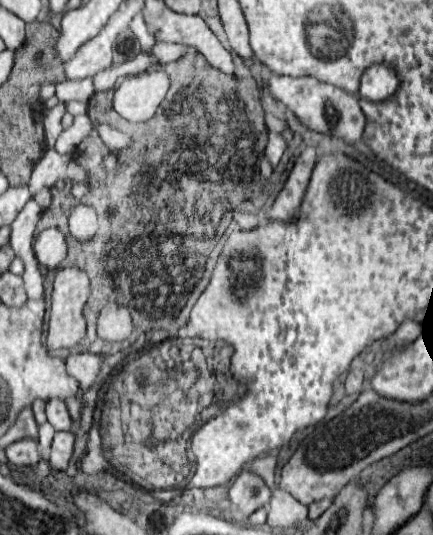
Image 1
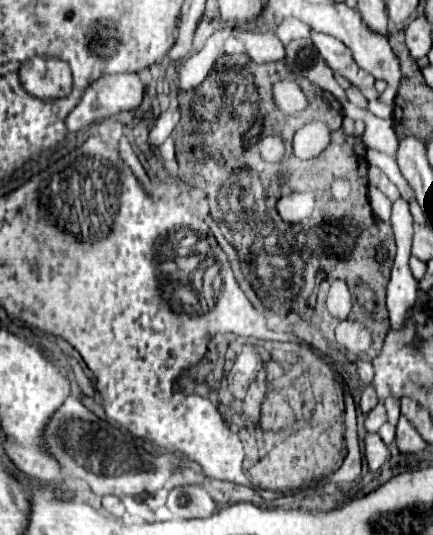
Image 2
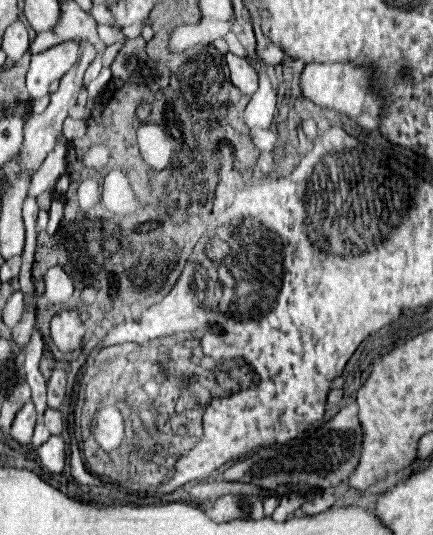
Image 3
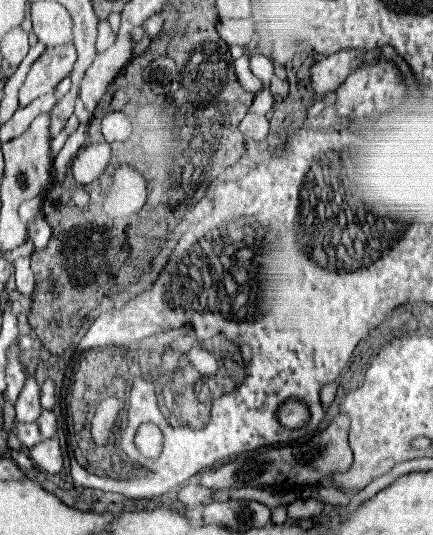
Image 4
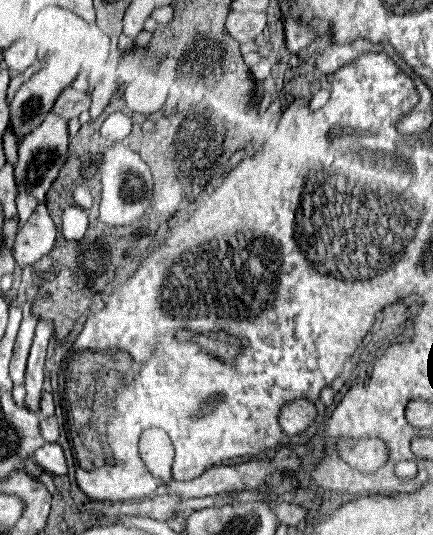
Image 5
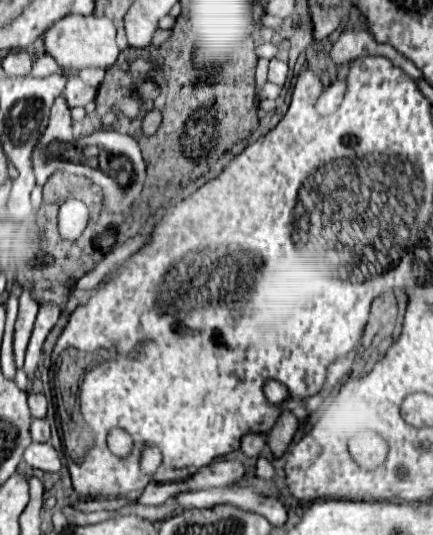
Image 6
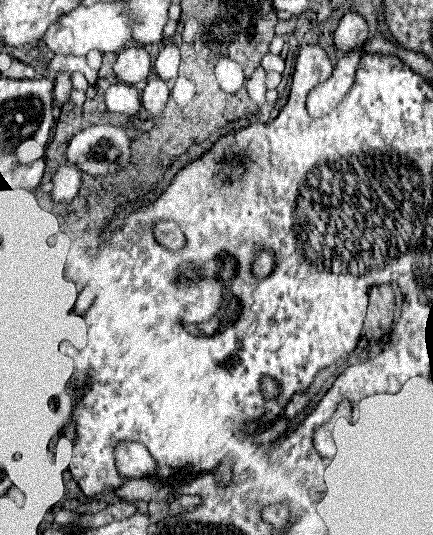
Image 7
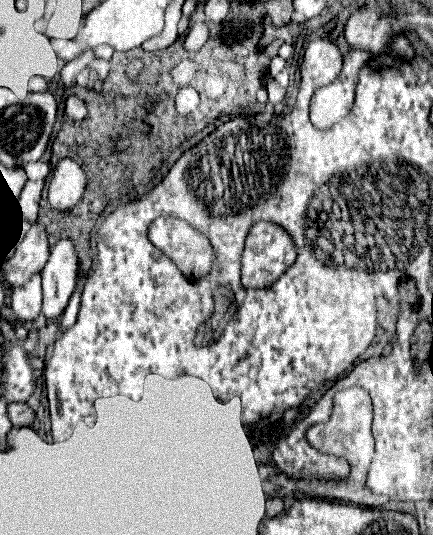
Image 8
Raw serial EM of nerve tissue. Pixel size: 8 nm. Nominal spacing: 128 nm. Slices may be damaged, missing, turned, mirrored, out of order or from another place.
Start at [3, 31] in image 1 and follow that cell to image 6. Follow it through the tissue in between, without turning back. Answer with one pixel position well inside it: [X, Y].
[18, 63]

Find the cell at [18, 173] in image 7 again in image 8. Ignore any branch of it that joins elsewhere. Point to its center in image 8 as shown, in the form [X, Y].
[37, 171]

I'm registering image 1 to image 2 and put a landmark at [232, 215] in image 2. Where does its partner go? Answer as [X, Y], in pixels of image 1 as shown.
[200, 215]

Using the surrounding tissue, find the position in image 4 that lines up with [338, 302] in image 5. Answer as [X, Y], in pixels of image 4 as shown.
[333, 300]

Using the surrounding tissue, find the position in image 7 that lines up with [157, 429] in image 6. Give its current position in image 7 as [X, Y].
[162, 434]

